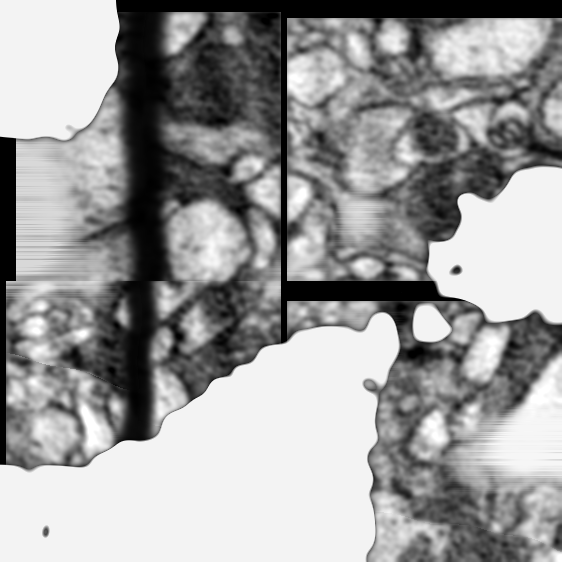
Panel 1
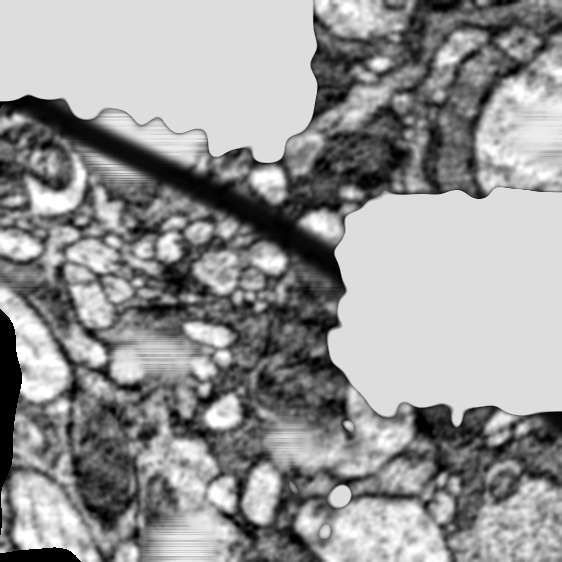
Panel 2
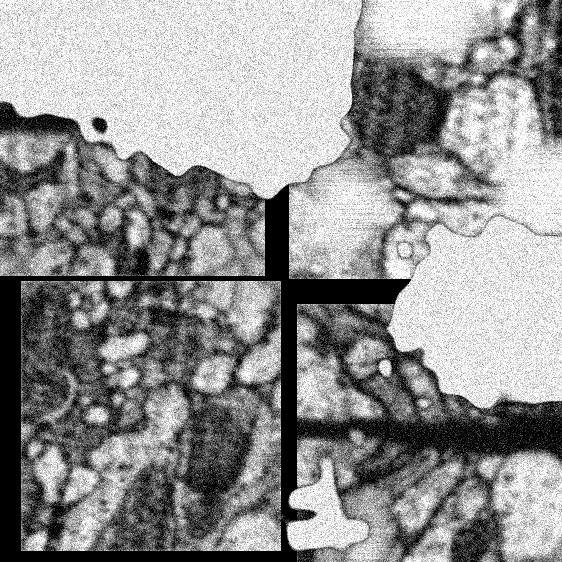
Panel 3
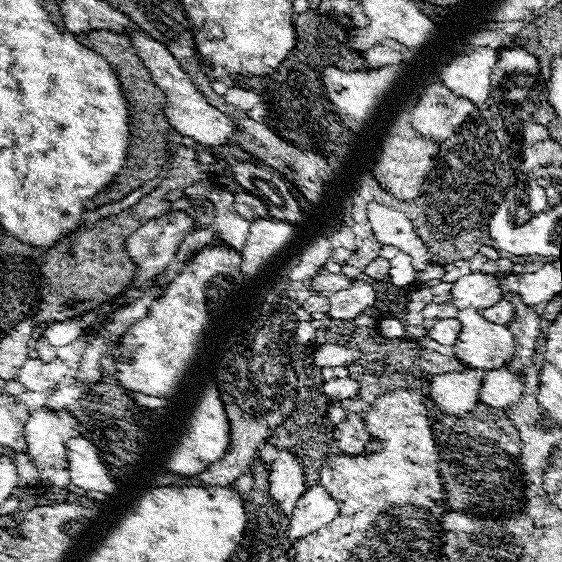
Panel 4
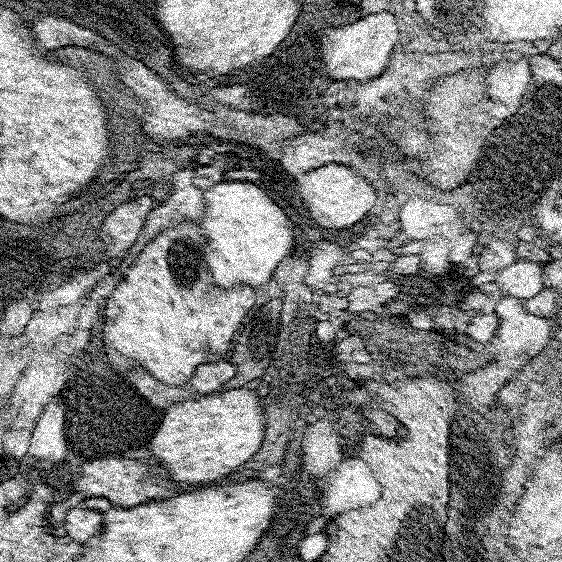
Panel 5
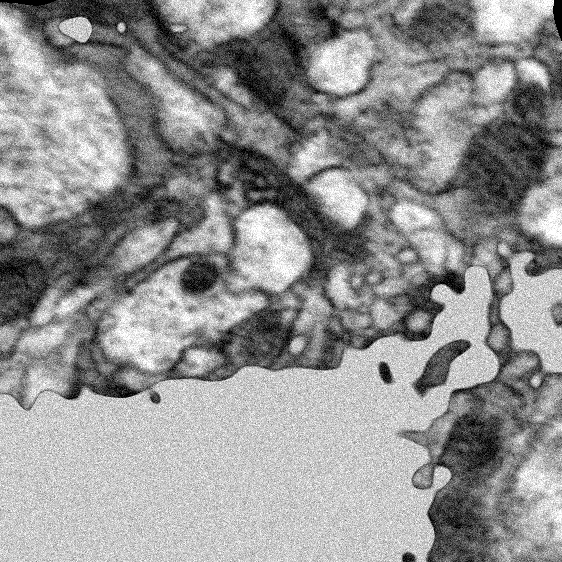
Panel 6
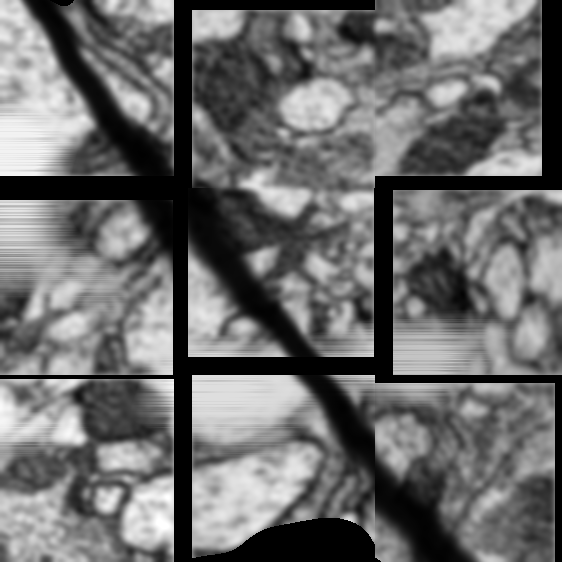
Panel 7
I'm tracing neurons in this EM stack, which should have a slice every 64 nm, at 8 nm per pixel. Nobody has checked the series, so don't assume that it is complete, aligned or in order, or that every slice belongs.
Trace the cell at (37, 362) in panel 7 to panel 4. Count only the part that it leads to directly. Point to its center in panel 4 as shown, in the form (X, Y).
(6, 422)

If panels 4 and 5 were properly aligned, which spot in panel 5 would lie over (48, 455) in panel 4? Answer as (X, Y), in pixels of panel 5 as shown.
(20, 419)

